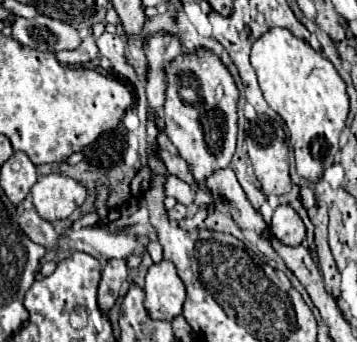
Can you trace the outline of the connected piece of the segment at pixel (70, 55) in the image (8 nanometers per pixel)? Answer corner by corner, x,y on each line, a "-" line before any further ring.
92,28
89,29
88,36
82,41
80,47
73,51
61,51
56,54
57,60
62,65
84,64
97,58
99,53
93,36

